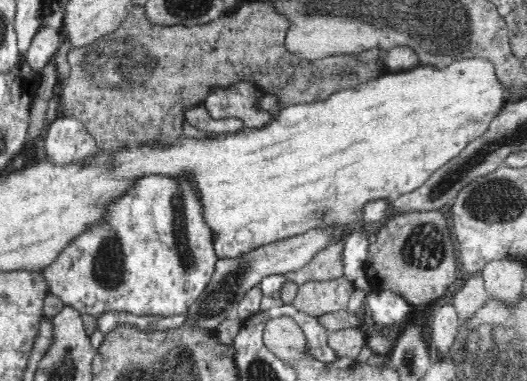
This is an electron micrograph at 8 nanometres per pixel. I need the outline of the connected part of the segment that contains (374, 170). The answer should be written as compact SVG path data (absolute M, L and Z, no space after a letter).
M471 56L470 59L452 60L451 63L438 67L436 64L418 64L406 71L385 72L382 75L363 81L354 87L332 94L324 102L286 106L276 118L271 118L267 126L258 128L242 128L234 133L210 134L202 139L190 138L190 143L182 143L182 147L174 147L174 151L166 151L166 155L146 155L146 151L134 151L130 155L130 163L118 171L118 175L126 175L126 171L178 171L178 167L194 167L198 171L198 183L202 183L202 191L206 191L206 211L210 211L210 223L214 223L214 231L218 231L218 239L214 239L214 251L218 260L238 258L252 247L266 245L272 241L286 239L306 233L315 225L330 224L331 221L354 219L363 220L364 207L372 201L386 200L394 195L403 195L415 191L438 168L458 155L468 143L480 137L493 121L494 117L508 103L504 98L506 87L501 83L492 60L484 56Z

